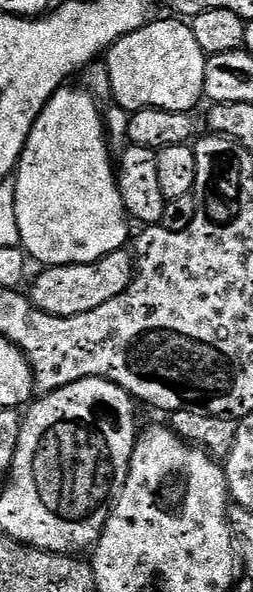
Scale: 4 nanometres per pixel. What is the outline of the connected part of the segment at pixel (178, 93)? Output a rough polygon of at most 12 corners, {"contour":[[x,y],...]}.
{"contour":[[183,19],[105,54],[122,109],[191,113],[208,54]]}

